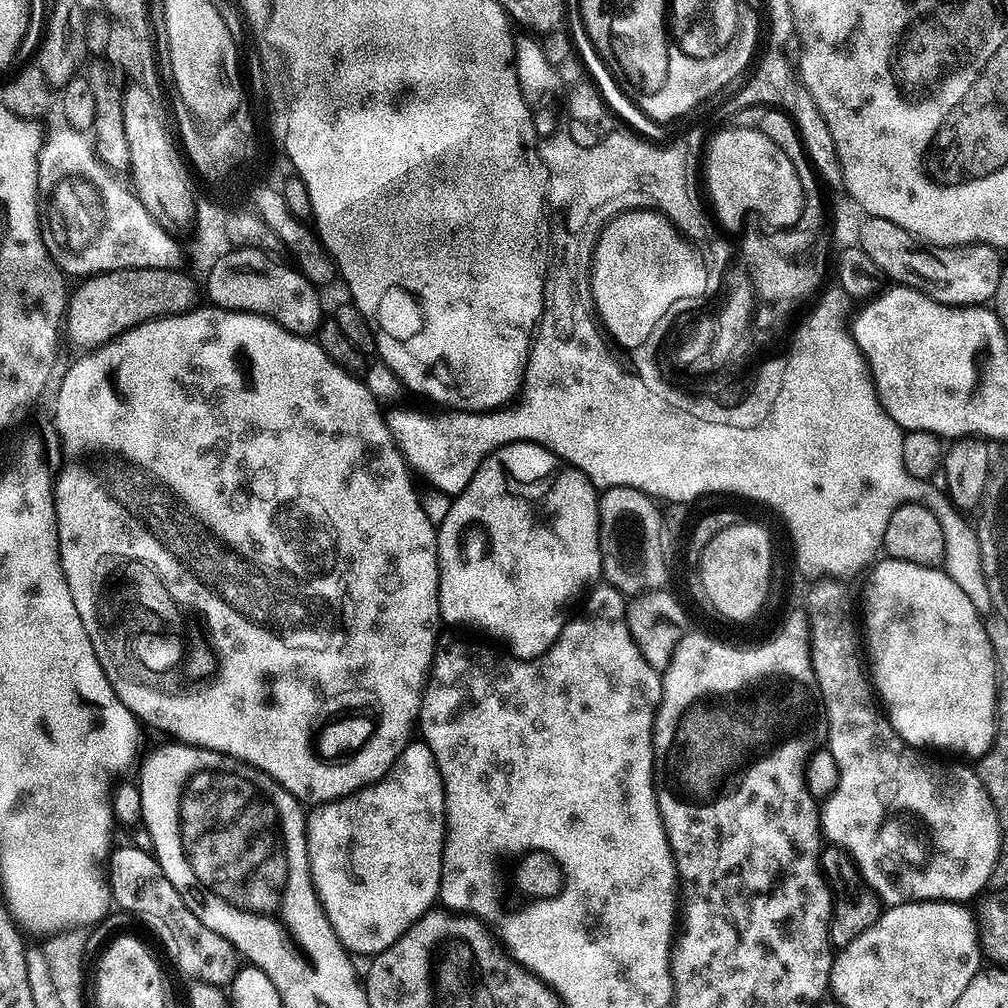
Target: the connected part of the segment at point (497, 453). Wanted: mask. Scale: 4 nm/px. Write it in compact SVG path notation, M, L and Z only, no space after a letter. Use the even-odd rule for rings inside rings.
M519 440L494 449L478 466L474 478L453 499L450 514L436 530L440 581L438 606L445 625L473 624L501 640L517 660L538 658L558 638L570 619L568 607L601 579L600 496L574 466L540 444Z

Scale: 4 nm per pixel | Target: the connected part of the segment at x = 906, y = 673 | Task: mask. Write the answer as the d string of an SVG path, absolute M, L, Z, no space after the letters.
M891 558L882 560L867 573L869 576L868 585L864 588L862 636L863 639L864 636L868 639L866 664L870 669L870 683L892 729L906 744L917 750L941 748L944 752L957 752L960 755L957 757L960 758L986 755L992 749L997 734L998 677L996 659L981 613L974 610L970 598L966 598L958 582L954 582L954 578L950 578L943 567L927 568L914 562Z

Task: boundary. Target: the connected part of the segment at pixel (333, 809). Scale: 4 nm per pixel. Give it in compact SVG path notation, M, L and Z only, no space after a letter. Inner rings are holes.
M419 738L409 740L408 745L390 766L388 773L380 780L376 780L356 792L351 792L349 796L315 805L307 813L306 823L308 826L306 846L308 847L308 865L312 875L312 885L330 926L334 926L334 934L338 934L342 946L347 948L349 953L355 954L357 957L360 955L371 958L376 953L394 946L394 942L398 942L398 938L402 938L402 934L406 934L406 930L410 930L412 923L425 916L437 903L440 894L440 875L442 874L442 850L444 849L444 783L442 774L434 762L434 754L430 754L430 746L426 746L423 740Z

